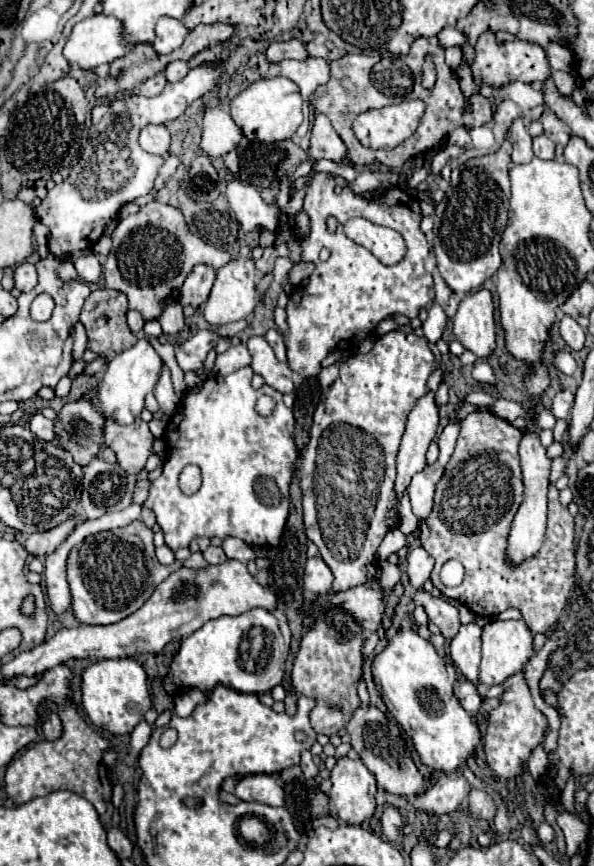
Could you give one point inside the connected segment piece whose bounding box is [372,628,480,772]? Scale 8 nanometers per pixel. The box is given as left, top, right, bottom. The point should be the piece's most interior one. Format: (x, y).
(415, 682)

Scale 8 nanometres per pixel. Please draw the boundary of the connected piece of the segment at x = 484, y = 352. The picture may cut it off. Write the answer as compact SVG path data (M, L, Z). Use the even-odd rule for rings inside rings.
M480 288L460 302L454 316L454 336L478 358L486 358L494 350L496 324L490 290Z

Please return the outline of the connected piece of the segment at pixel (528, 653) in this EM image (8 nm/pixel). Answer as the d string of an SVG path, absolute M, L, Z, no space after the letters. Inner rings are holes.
M492 620L482 630L482 664L480 664L480 686L502 684L514 672L520 672L532 658L532 632L524 620Z

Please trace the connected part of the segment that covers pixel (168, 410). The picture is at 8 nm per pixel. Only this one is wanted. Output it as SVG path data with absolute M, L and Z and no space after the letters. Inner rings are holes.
M162 364L162 370L160 370L160 376L158 376L158 382L154 386L154 396L158 400L158 408L162 414L166 416L172 416L176 410L178 410L178 396L174 394L174 388L172 388L172 380L170 380L170 370L166 364Z

